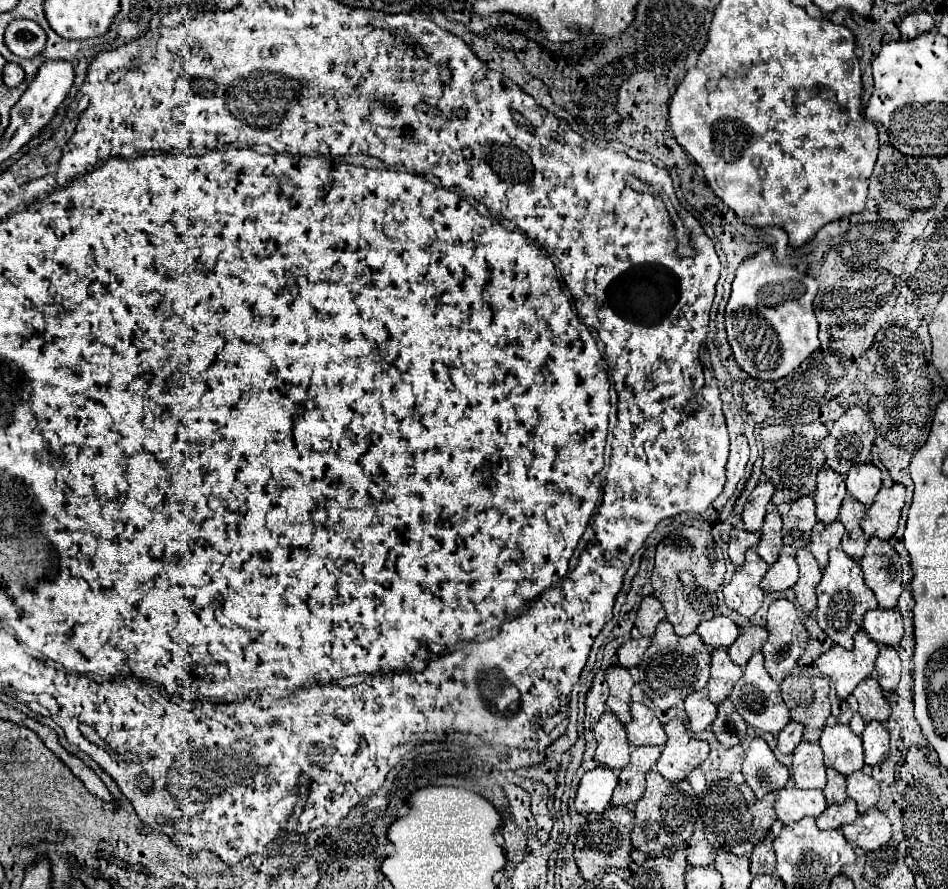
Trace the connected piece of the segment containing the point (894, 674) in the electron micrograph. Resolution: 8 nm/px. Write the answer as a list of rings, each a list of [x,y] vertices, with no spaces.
[[[880,647],[880,655],[876,659],[876,671],[874,679],[880,683],[884,691],[896,691],[896,685],[900,681],[900,659],[896,649]]]

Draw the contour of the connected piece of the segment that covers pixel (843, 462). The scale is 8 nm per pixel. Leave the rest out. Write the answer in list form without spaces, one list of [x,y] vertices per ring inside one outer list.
[[[848,407],[846,413],[834,421],[824,441],[820,441],[820,449],[826,455],[826,465],[844,475],[852,467],[868,463],[874,437],[876,431],[870,417],[860,407]]]

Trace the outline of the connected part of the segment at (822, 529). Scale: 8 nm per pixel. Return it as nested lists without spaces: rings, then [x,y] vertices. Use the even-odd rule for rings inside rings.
[[[818,521],[814,525],[808,549],[812,551],[812,555],[816,557],[816,561],[822,569],[828,565],[828,551],[834,547],[840,547],[842,535],[844,535],[844,525],[840,525],[838,521],[834,521],[832,525],[824,525]]]

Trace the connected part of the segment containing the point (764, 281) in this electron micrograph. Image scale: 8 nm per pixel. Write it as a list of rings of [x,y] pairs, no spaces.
[[[762,249],[754,257],[740,263],[736,271],[736,279],[732,283],[732,295],[726,305],[726,339],[734,353],[738,367],[758,381],[778,381],[790,375],[794,369],[802,365],[806,357],[810,357],[820,341],[818,341],[818,321],[814,317],[812,301],[818,293],[818,281],[798,273],[794,267],[782,267],[772,261],[772,249]]]

